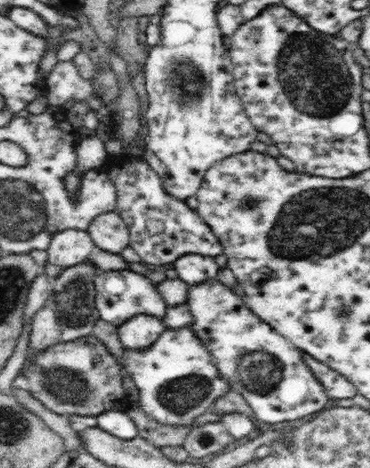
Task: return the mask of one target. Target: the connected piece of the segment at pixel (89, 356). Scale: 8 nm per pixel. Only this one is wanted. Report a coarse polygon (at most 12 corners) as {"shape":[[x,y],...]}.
{"shape":[[88,336],[26,356],[20,375],[54,413],[125,405],[121,363]]}

